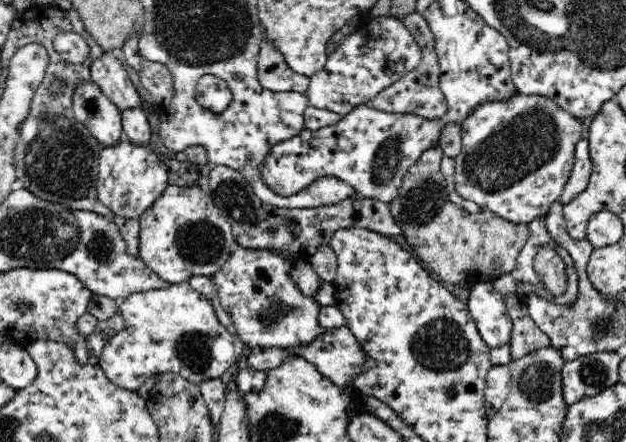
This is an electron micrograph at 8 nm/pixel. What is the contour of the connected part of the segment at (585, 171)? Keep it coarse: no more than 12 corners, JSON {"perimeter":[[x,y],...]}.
{"perimeter":[[589,140],[575,148],[575,164],[559,203],[568,204],[585,190],[593,174]]}

